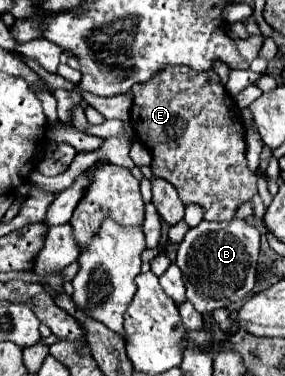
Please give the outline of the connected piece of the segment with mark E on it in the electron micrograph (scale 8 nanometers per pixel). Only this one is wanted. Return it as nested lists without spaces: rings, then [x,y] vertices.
[[[166,65],[146,83],[136,83],[132,87],[132,95],[134,105],[130,109],[130,125],[134,127],[136,139],[150,149],[154,157],[150,165],[154,175],[170,181],[184,203],[202,205],[206,209],[204,219],[232,219],[234,211],[256,193],[256,175],[250,173],[246,165],[246,133],[240,109],[222,87],[216,71],[194,71],[188,65]]]

